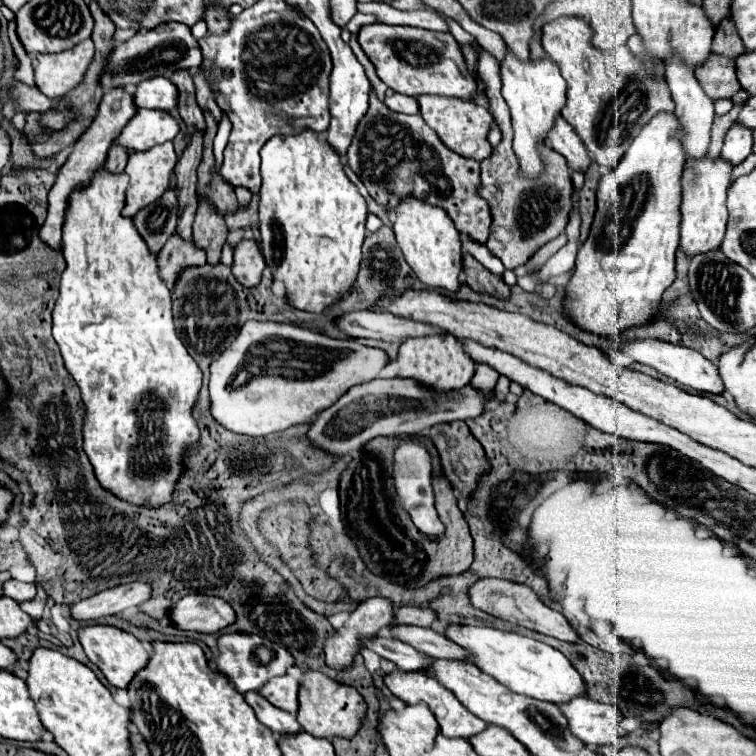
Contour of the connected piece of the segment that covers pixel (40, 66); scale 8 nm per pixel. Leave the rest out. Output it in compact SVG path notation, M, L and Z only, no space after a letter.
M84 40L66 52L36 54L34 84L48 98L64 98L82 82L92 58L92 40Z

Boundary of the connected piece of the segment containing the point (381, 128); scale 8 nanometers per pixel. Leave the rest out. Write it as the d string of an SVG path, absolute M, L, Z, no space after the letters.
M372 92L370 108L362 124L358 124L358 132L350 144L348 166L364 182L368 194L388 212L394 212L406 196L414 196L442 208L458 232L464 232L478 244L486 244L490 234L490 210L486 200L478 198L474 192L480 164L446 148L420 114L404 116L390 112Z

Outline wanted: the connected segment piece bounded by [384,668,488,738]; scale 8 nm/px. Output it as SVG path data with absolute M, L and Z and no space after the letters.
M396 668L396 670L388 672L388 674L384 674L384 684L388 686L388 690L396 698L400 698L406 704L418 704L418 702L428 704L428 708L436 716L436 720L438 720L440 730L442 730L444 736L450 736L450 738L468 738L468 736L474 736L474 734L482 732L482 728L488 726L484 720L476 718L446 686L442 686L432 676L426 676L426 674L420 674L420 672L404 672L404 670Z

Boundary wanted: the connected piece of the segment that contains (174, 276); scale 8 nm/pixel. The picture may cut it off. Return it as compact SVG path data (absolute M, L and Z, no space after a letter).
M176 234L166 242L162 252L158 254L158 274L170 292L176 280L180 278L182 270L204 264L206 264L206 254L198 252L198 248L194 248L194 242L184 244L184 240L178 238Z

